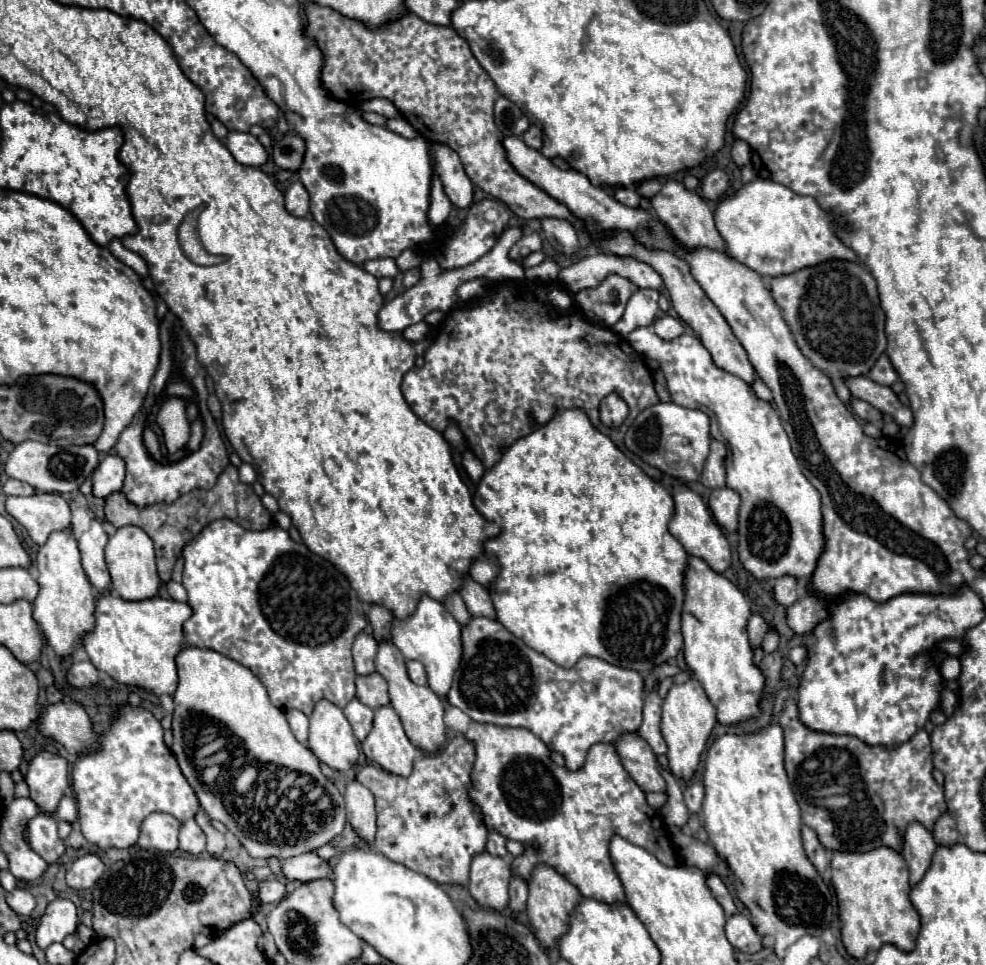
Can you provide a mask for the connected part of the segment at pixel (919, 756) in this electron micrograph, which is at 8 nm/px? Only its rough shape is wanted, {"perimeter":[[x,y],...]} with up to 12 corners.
{"perimeter":[[778,717],[826,849],[902,851],[946,811],[926,729],[898,747]]}

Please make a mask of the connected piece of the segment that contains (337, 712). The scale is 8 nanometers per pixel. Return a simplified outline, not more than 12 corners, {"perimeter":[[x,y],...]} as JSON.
{"perimeter":[[320,699],[308,747],[328,767],[348,771],[358,739],[342,709]]}

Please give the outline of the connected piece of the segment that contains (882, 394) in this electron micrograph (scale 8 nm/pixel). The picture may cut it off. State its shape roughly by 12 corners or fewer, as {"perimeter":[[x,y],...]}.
{"perimeter":[[860,375],[848,381],[854,397],[912,427],[914,415],[890,387]]}

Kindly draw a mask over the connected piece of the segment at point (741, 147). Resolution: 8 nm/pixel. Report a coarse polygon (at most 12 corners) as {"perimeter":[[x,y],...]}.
{"perimeter":[[744,141],[732,145],[732,161],[750,165],[750,147]]}

